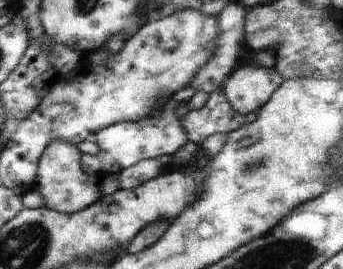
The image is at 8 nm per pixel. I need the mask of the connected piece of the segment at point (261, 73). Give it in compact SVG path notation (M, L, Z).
M248 64L225 80L222 93L237 113L246 116L257 113L284 81L274 68Z

